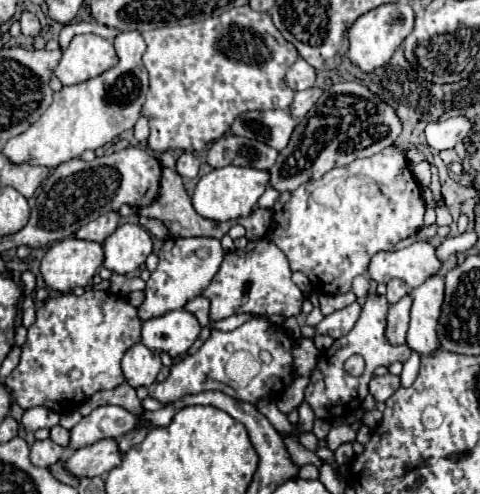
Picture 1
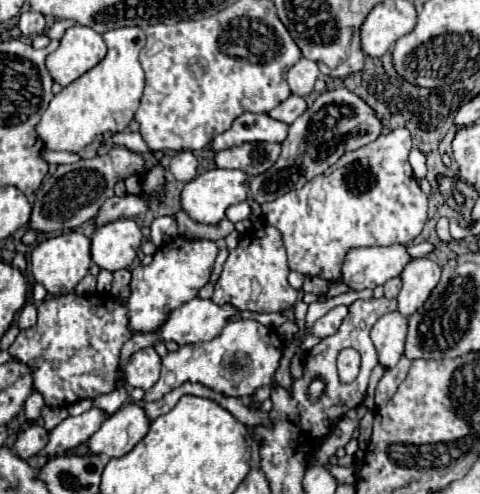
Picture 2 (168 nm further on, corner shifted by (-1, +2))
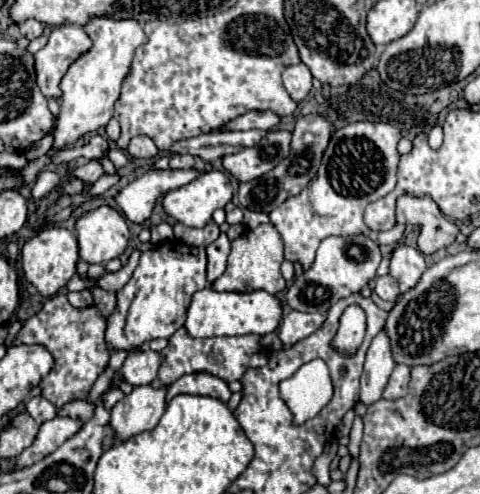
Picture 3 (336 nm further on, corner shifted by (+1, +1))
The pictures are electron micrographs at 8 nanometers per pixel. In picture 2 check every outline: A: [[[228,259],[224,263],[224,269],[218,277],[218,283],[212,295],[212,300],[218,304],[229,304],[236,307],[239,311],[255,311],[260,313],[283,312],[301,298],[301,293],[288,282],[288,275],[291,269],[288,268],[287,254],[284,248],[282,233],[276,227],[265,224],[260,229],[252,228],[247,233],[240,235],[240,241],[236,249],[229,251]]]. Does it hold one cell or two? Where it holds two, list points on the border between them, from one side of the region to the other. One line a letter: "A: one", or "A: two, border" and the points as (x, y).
A: one

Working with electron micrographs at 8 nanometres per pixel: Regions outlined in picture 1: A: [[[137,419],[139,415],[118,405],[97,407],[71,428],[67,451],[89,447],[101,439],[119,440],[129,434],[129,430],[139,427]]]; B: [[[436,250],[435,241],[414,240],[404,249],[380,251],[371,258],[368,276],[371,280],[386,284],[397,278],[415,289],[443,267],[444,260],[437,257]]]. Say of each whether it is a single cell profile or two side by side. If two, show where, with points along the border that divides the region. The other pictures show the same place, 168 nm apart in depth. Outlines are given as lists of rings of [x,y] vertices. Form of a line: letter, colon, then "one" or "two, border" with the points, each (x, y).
A: one
B: one

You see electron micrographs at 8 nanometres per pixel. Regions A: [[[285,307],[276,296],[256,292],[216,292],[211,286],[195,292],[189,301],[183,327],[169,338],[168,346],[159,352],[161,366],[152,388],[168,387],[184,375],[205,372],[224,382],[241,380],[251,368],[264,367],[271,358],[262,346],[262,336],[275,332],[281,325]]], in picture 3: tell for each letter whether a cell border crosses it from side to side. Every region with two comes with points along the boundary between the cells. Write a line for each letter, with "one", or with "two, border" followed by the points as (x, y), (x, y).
A: two, border (183, 326), (184, 330), (193, 338), (242, 334), (258, 334), (261, 336)

